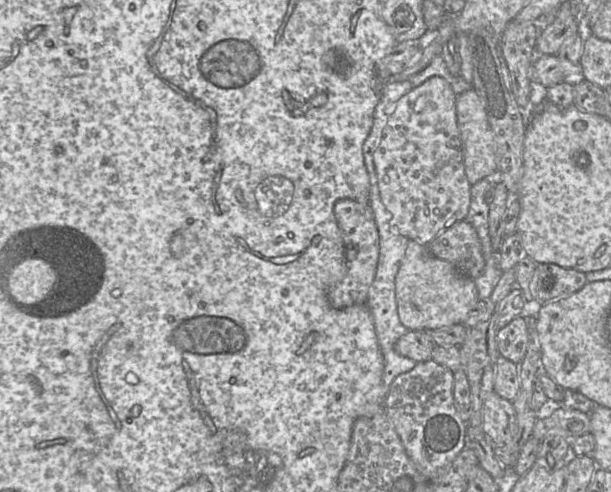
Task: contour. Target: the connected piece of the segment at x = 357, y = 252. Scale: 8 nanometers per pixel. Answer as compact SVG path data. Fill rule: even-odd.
M341 199L334 205L334 214L344 238L347 269L344 277L330 289L329 303L335 309L366 304L379 258L379 234L373 210L370 203Z

